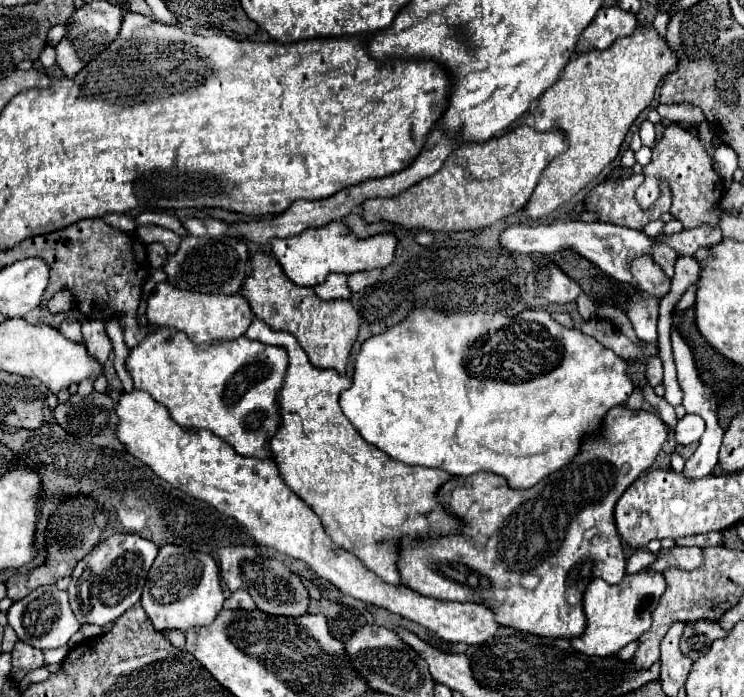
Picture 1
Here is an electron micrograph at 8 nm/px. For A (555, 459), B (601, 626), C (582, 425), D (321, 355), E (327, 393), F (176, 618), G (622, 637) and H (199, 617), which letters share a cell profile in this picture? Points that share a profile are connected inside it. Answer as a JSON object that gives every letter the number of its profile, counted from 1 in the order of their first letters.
{"A":1,"B":2,"C":1,"D":3,"E":4,"F":5,"G":2,"H":5}

